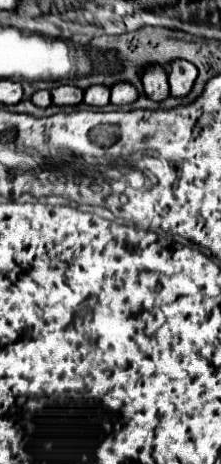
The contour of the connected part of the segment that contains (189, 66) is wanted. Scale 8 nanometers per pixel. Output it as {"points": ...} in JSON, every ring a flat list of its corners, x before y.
{"points":[[175,59,169,65,171,65,171,73,169,73,171,95,175,95,175,97,187,95,193,87,195,77,197,77,197,67,185,59]]}

